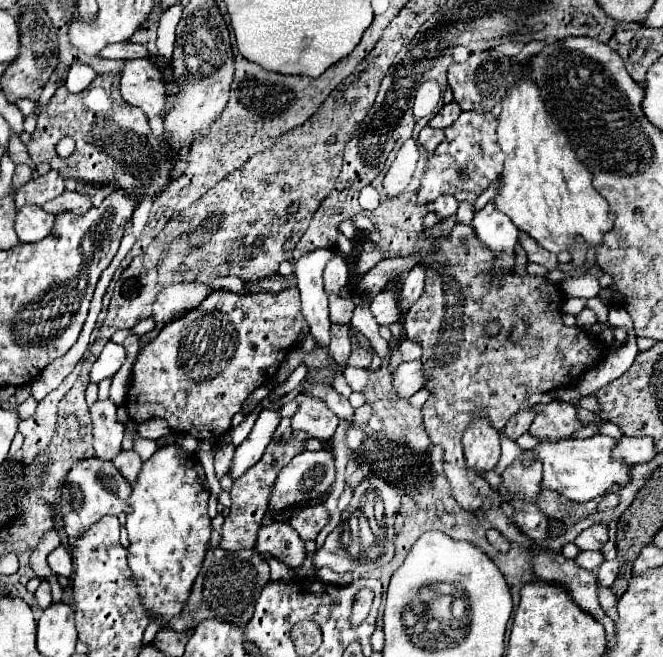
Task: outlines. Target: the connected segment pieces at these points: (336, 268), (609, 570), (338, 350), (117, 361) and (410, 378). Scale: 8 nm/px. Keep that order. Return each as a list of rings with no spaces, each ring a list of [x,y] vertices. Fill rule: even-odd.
[[[333,251],[333,259],[325,267],[325,291],[339,293],[343,285],[349,281],[349,267],[345,257],[339,251]]]
[[[607,559],[607,561],[603,561],[603,565],[601,565],[599,571],[597,571],[597,581],[599,581],[601,585],[609,587],[609,585],[615,581],[617,571],[619,571],[619,561],[617,561],[617,559]]]
[[[331,323],[331,329],[329,329],[329,335],[331,335],[331,341],[327,345],[333,361],[341,367],[345,367],[345,361],[351,353],[351,339],[349,339],[349,329],[347,325],[339,325],[339,323]]]
[[[107,341],[105,349],[101,351],[101,355],[97,357],[97,361],[91,367],[91,373],[89,373],[91,383],[99,383],[101,379],[113,377],[119,371],[119,367],[123,365],[123,361],[125,361],[125,349],[123,349],[123,345]]]
[[[417,361],[401,363],[393,373],[393,393],[397,399],[409,399],[423,387],[423,371]]]

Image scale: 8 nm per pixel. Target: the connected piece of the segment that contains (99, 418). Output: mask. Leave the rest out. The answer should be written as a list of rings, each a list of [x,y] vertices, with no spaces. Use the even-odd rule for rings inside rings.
[[[107,399],[107,401],[95,401],[89,411],[93,421],[95,455],[105,461],[111,461],[115,453],[119,453],[123,441],[123,423],[115,415],[117,407],[113,405],[111,399]]]

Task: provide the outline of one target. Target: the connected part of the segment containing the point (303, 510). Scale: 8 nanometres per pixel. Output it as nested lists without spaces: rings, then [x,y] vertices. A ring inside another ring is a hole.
[[[315,503],[315,505],[305,505],[305,507],[297,507],[295,513],[291,515],[289,523],[291,527],[299,533],[299,537],[303,541],[307,539],[315,539],[319,535],[319,531],[331,521],[331,515],[327,511],[327,507],[323,503]]]

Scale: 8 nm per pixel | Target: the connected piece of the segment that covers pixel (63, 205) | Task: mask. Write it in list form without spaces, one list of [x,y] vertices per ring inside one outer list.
[[[65,191],[63,195],[47,201],[47,205],[43,205],[43,209],[53,215],[63,209],[71,209],[75,213],[85,213],[89,207],[91,207],[91,197],[83,195],[79,191]]]

